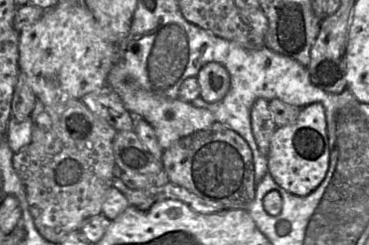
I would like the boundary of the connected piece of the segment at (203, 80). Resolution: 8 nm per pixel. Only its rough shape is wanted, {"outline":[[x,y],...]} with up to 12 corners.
{"outline":[[219,63],[205,65],[196,76],[200,97],[221,101],[230,76]]}

